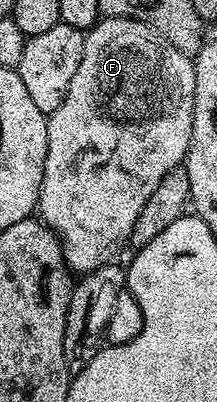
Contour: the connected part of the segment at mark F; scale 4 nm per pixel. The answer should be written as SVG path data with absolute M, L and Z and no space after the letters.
M103 17L86 32L83 37L81 65L77 65L77 73L73 73L73 81L69 81L69 93L65 93L65 101L57 105L52 115L47 116L47 152L45 153L45 169L39 190L37 204L38 218L42 219L54 231L63 247L63 260L75 273L86 273L103 267L116 258L115 254L124 246L128 246L133 225L137 225L137 217L141 217L141 209L145 209L145 201L153 194L153 189L161 185L161 177L175 167L180 166L187 158L191 130L193 129L193 109L195 108L195 65L192 56L177 53L165 37L161 37L149 25L136 19L125 17Z

